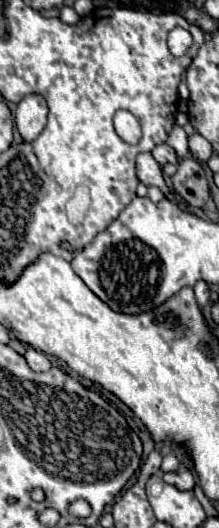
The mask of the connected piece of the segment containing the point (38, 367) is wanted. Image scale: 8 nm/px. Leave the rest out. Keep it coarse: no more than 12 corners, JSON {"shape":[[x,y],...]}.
{"shape":[[26,347],[28,365],[34,371],[52,367],[44,353]]}

